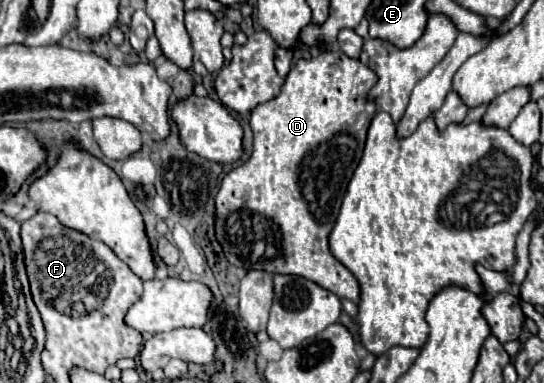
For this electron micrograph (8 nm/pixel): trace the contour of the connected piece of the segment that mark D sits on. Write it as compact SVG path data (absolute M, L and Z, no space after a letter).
M341 50L319 52L311 60L299 60L287 74L281 94L251 112L251 130L255 136L253 154L243 166L223 178L215 198L215 232L231 264L243 266L245 270L261 268L271 274L303 276L339 298L359 302L359 282L331 254L329 234L335 226L347 184L361 160L369 122L377 112L375 102L367 98L377 80L377 74L359 62L359 58L349 58Z

